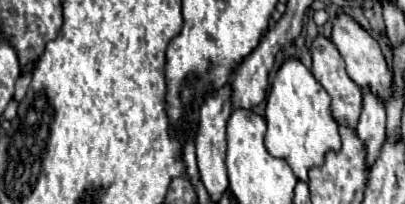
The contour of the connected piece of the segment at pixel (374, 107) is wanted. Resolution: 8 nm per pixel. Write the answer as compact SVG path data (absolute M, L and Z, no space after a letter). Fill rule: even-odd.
M368 87L362 89L362 113L356 129L362 141L366 141L366 165L372 167L386 137L386 107L384 101Z

